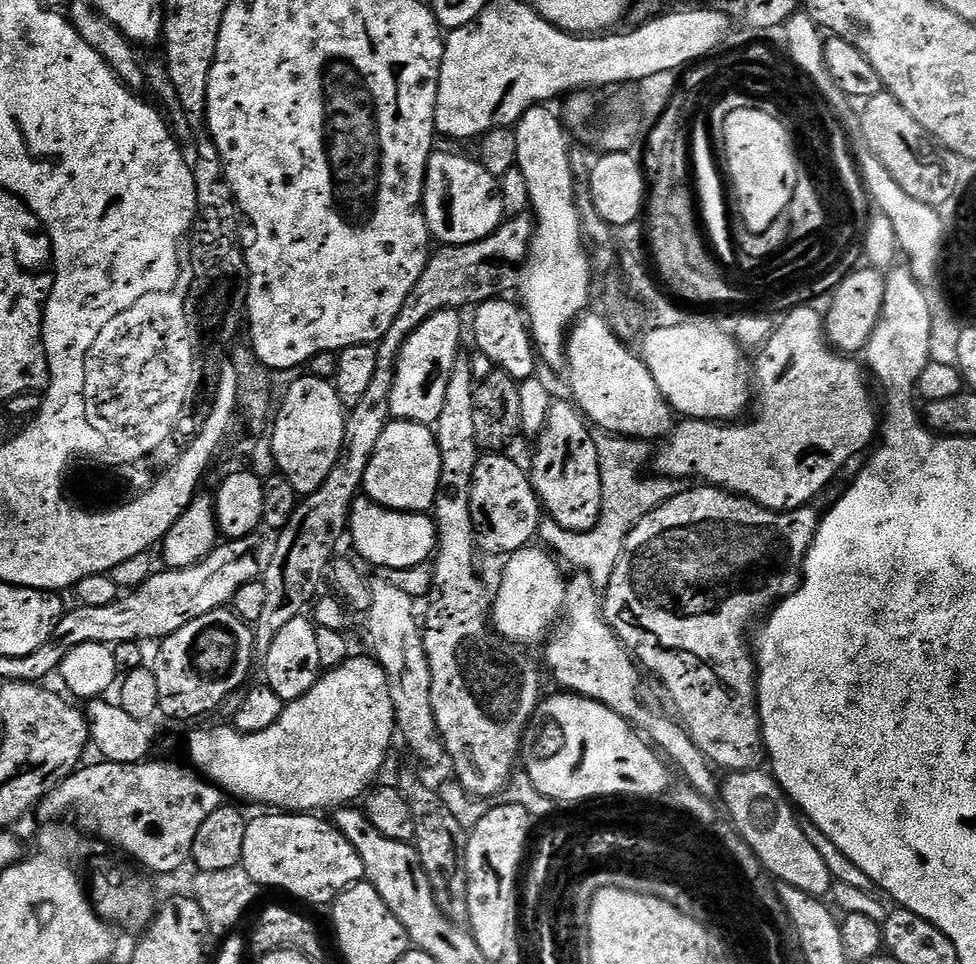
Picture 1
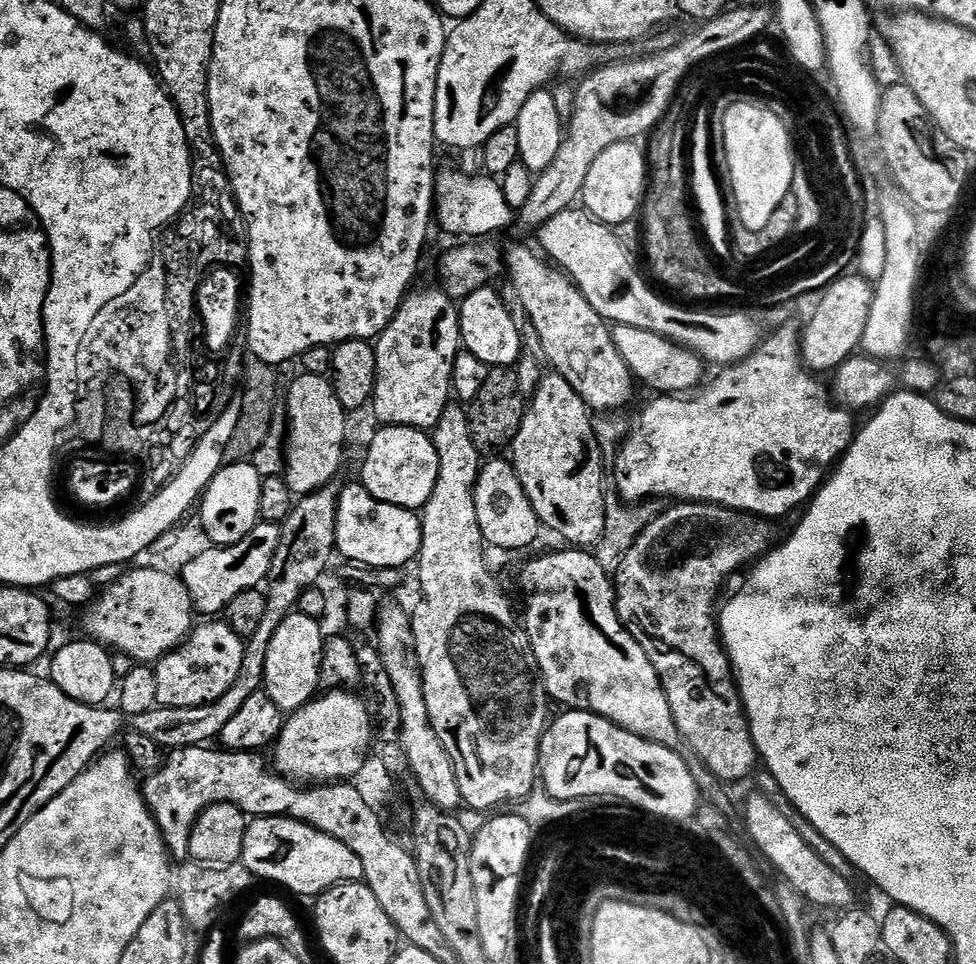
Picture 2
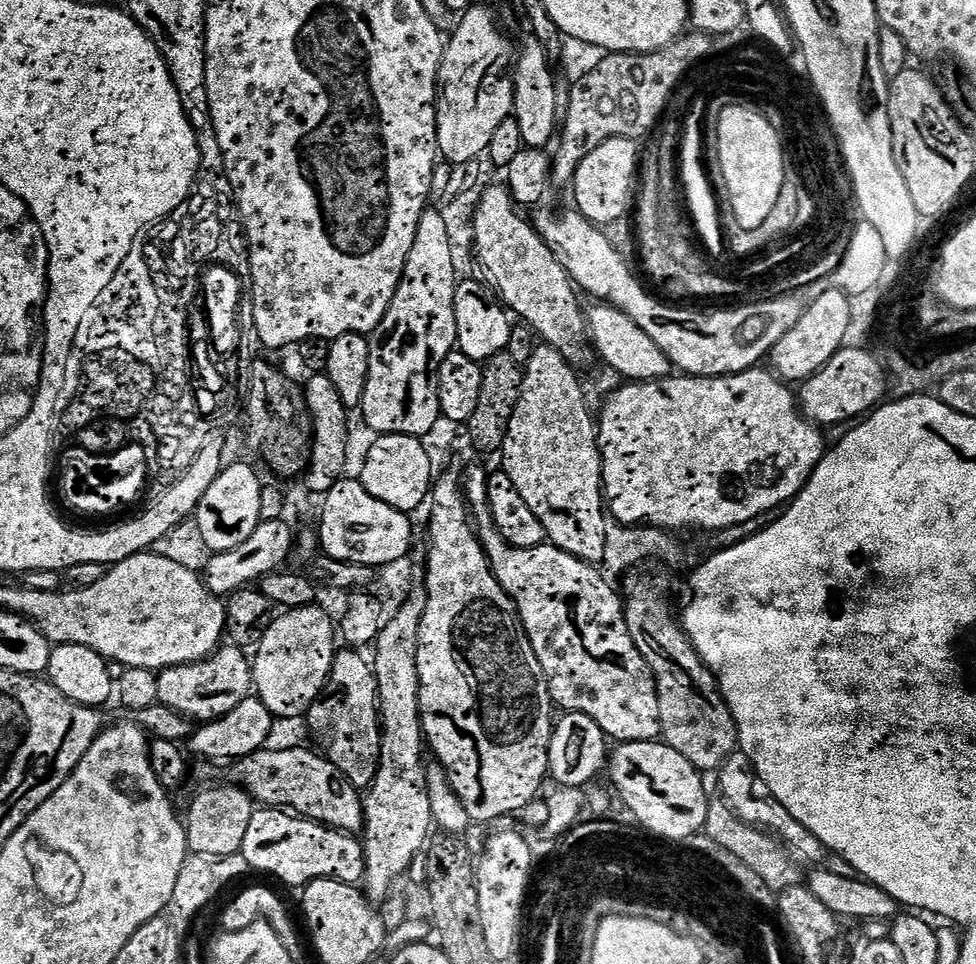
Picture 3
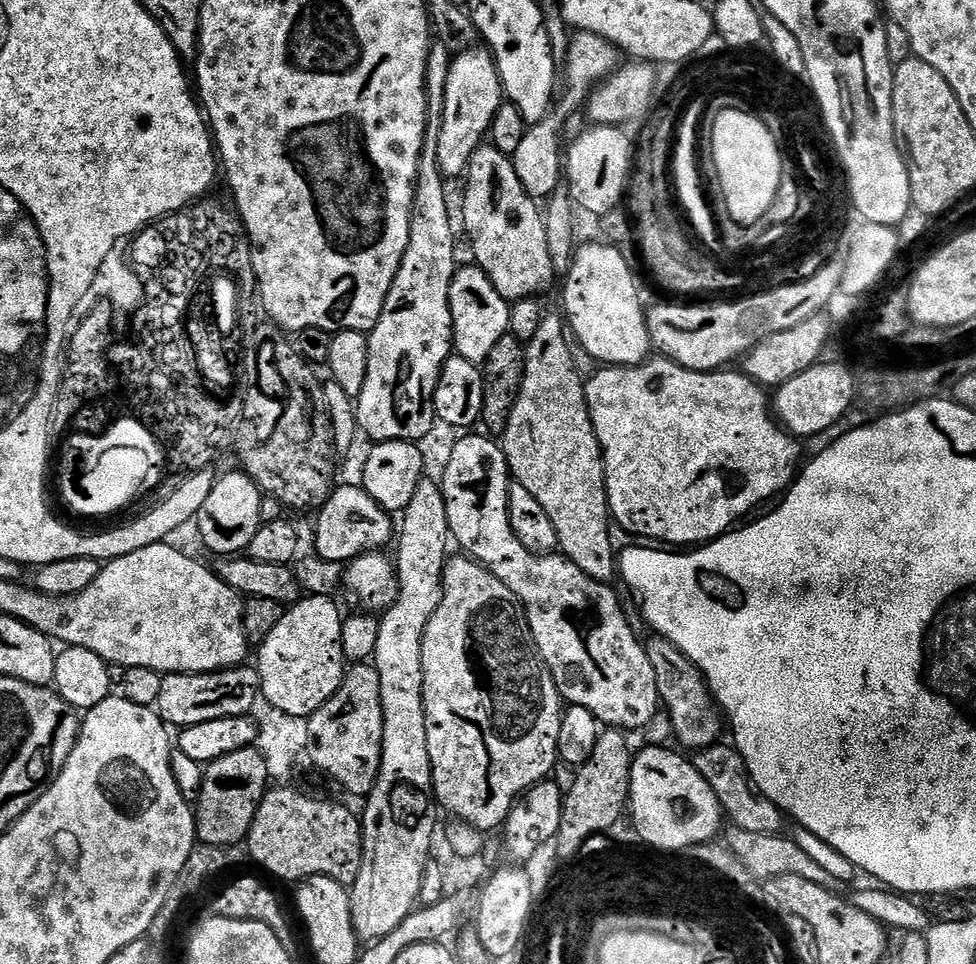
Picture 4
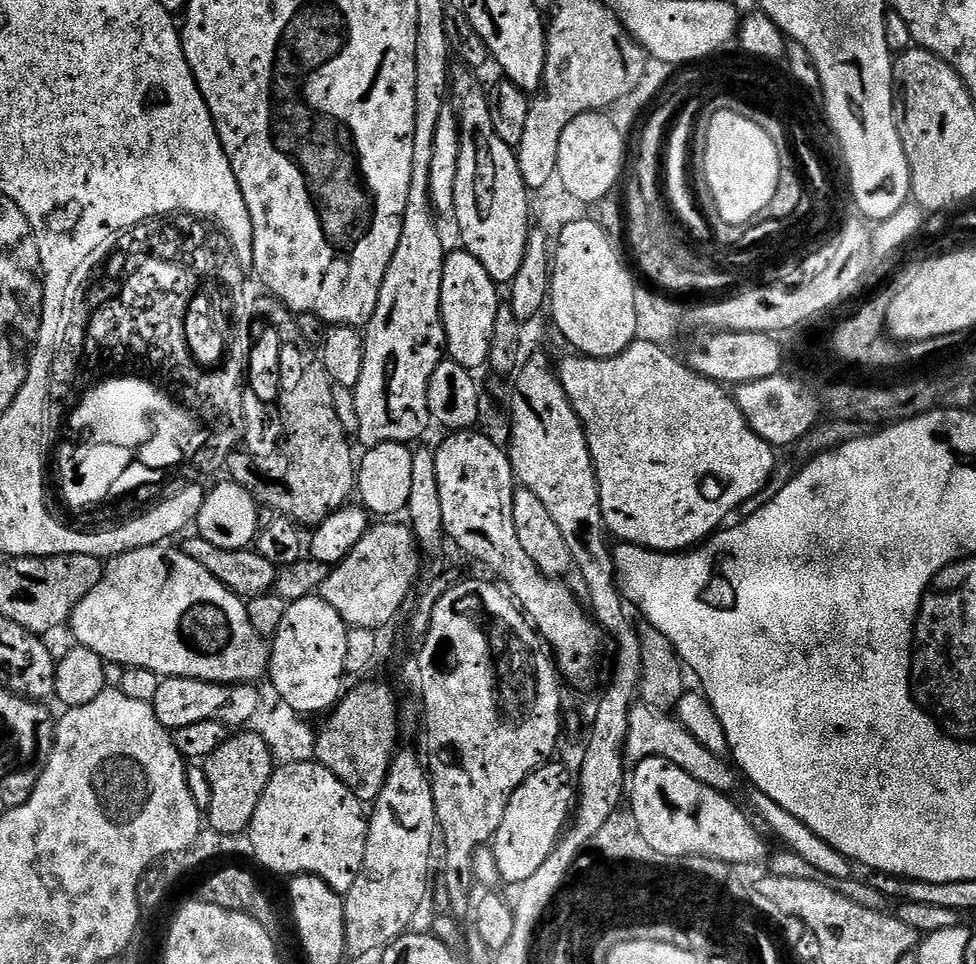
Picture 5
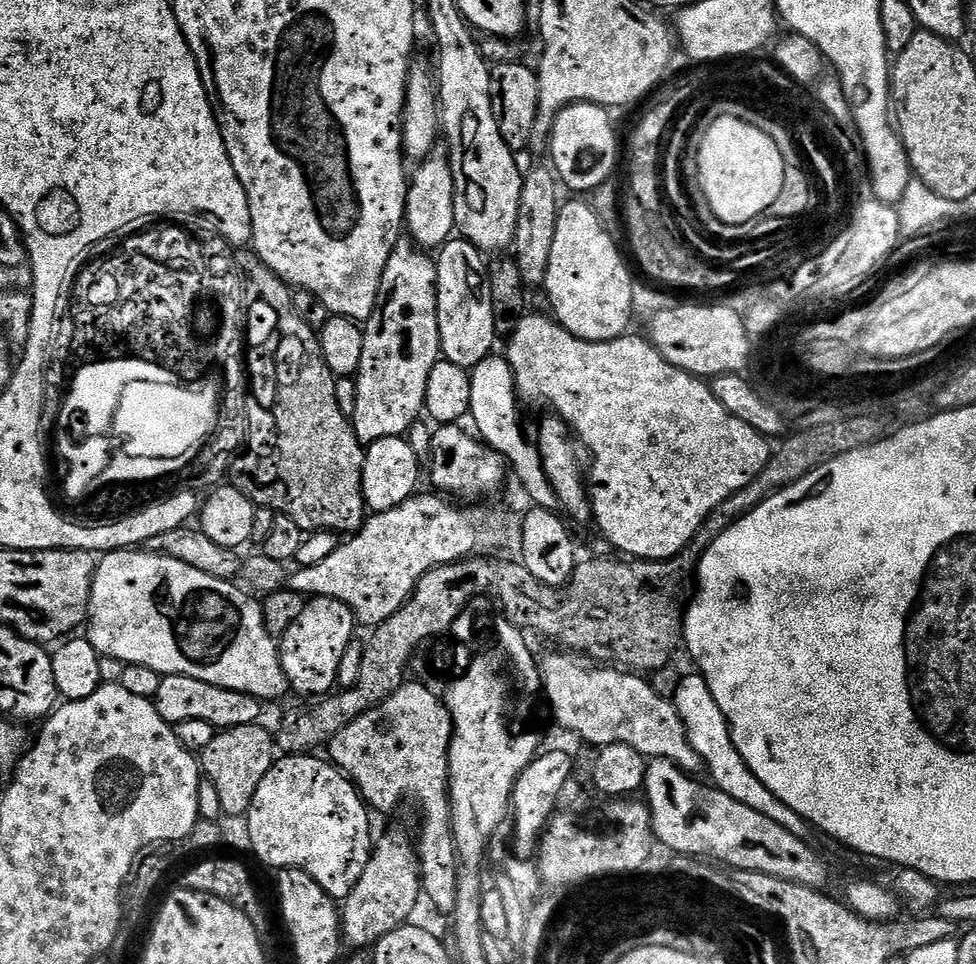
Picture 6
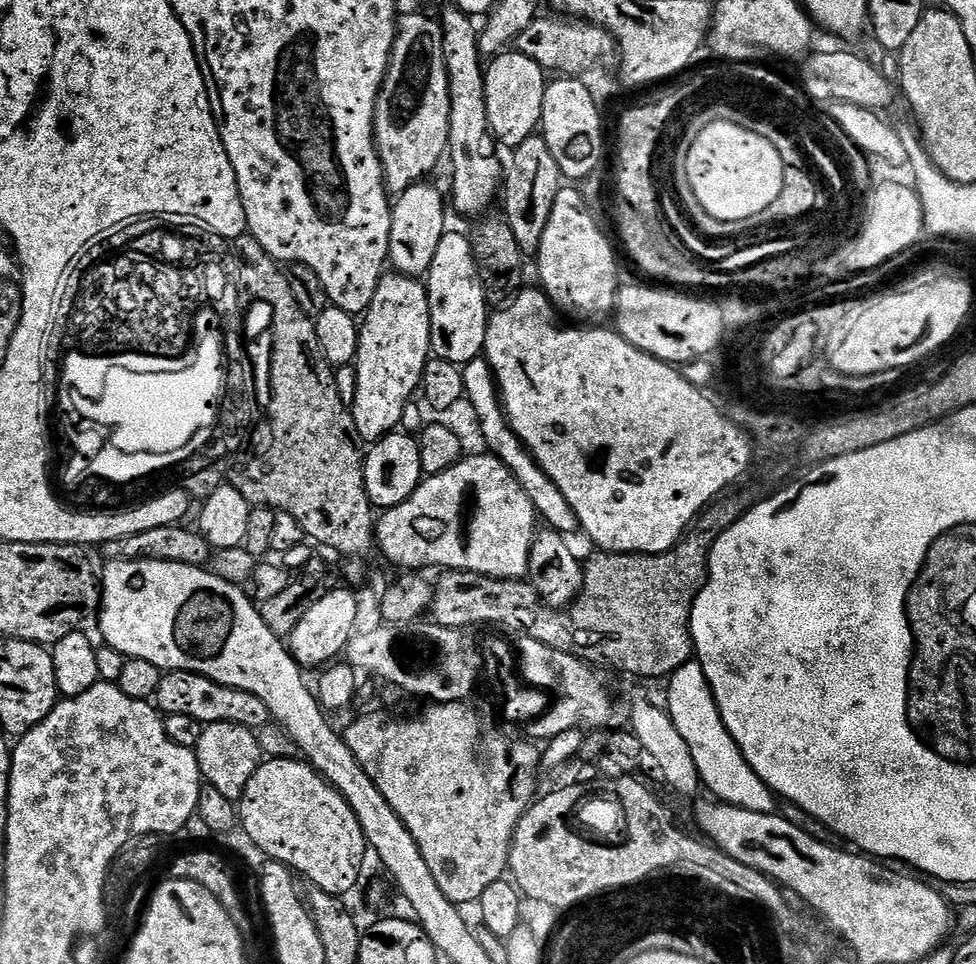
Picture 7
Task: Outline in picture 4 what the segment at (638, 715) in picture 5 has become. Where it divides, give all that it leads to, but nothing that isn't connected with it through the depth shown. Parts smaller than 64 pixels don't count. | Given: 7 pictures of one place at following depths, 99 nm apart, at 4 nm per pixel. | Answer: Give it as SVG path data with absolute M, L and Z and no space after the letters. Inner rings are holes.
M717 742L709 748L699 749L691 757L693 766L698 774L702 774L702 778L706 778L706 782L710 782L710 790L714 790L723 815L727 819L729 816L735 827L751 833L777 835L782 829L780 827L786 823L784 813L777 804L770 802L770 798L766 798L766 794L762 794L762 790L758 790L742 754L731 743L724 743Z

